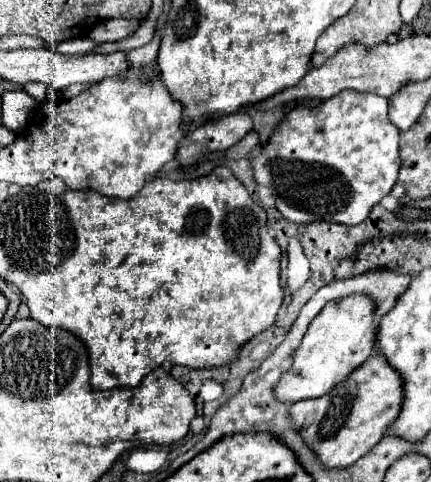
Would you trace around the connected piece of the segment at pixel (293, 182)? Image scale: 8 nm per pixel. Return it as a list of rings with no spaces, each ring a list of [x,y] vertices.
[[[344,90],[316,108],[298,106],[290,110],[258,156],[248,156],[254,180],[278,196],[278,212],[294,224],[336,222],[344,226],[360,224],[372,206],[376,206],[398,182],[398,130],[388,122],[388,100],[368,92]]]

